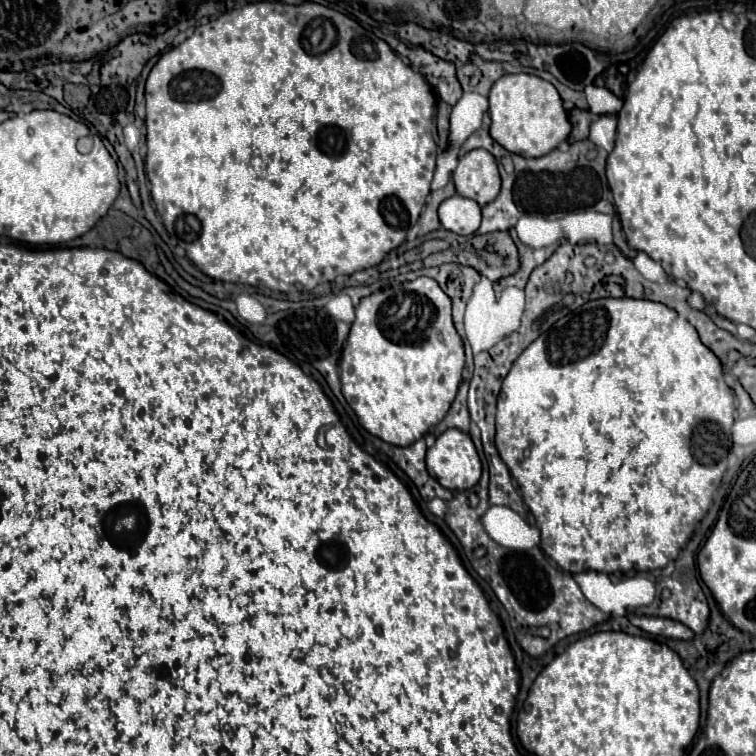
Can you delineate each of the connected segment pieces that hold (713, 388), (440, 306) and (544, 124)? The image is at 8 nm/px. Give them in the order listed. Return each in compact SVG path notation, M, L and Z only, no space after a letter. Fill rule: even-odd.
M595 299L559 319L547 333L541 333L513 363L511 371L503 379L503 387L497 399L497 437L495 445L501 459L509 467L517 481L523 501L539 527L541 549L567 573L581 571L653 571L663 569L673 561L679 549L687 543L697 523L707 513L713 493L727 469L727 453L731 449L731 425L735 421L733 391L727 387L721 371L721 361L709 351L697 331L663 303L645 299Z
M417 277L415 281L383 289L361 299L355 311L357 319L351 325L339 365L343 397L355 411L359 425L371 435L397 447L409 447L445 417L461 383L465 355L463 341L451 321L451 297L435 279Z
M529 73L503 75L497 79L489 93L489 115L491 137L503 149L527 159L551 153L571 133L571 123L567 121L567 113L557 89L549 81L543 81L541 77Z

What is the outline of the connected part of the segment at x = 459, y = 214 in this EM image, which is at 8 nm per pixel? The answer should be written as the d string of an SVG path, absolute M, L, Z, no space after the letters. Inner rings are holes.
M453 195L441 203L439 221L457 235L473 235L481 225L481 207L473 199Z

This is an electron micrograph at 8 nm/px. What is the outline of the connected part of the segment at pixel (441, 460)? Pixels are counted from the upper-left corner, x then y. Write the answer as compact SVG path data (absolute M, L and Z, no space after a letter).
M447 429L439 435L435 445L427 449L427 471L449 491L467 491L475 487L481 477L481 459L471 437L459 429Z

